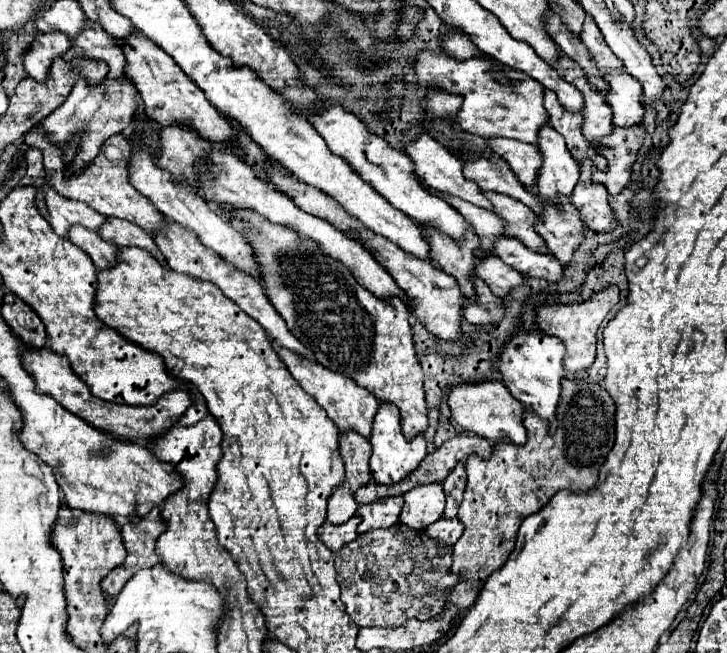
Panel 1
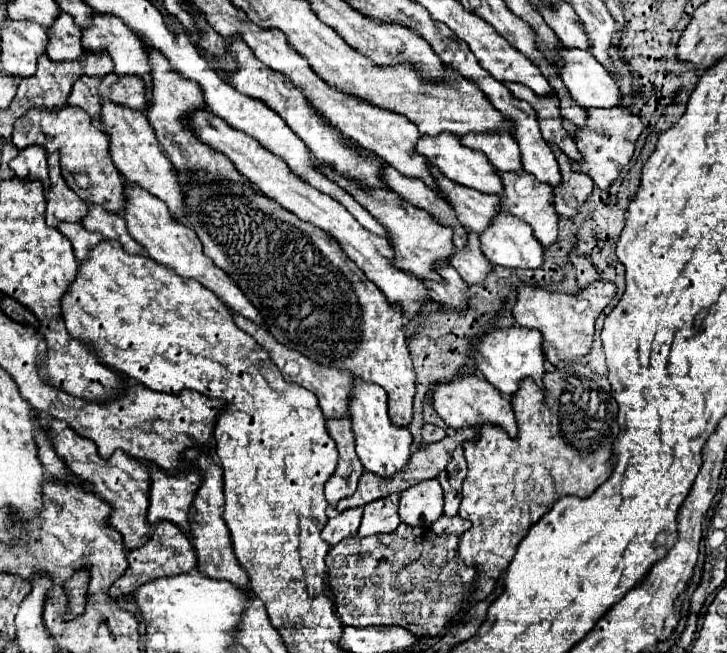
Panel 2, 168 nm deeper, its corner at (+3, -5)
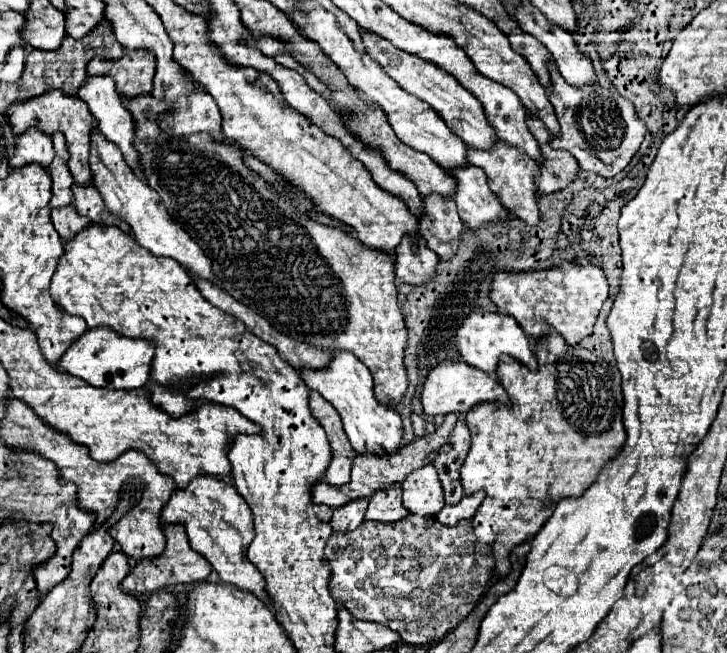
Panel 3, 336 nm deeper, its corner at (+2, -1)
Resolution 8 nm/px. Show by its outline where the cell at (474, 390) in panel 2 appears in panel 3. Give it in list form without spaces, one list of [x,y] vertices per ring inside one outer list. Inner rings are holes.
[[[443,360],[439,362],[425,378],[423,388],[421,388],[421,404],[423,412],[427,416],[437,416],[437,414],[465,414],[469,408],[481,402],[503,402],[507,404],[507,392],[501,386],[499,380],[491,378],[489,374],[481,374],[481,370],[469,366],[467,362],[461,360]]]

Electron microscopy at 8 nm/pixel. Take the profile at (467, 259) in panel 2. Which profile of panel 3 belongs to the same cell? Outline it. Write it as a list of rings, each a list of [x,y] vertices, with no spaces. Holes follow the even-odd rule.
[[[423,198],[425,218],[419,218],[419,234],[443,260],[449,260],[459,246],[463,222],[453,198]]]

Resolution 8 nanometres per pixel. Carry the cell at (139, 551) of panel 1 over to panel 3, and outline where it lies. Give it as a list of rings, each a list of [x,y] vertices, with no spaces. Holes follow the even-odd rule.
[[[167,524],[165,538],[167,538],[165,552],[159,558],[139,562],[131,570],[131,574],[121,582],[121,590],[125,590],[125,592],[155,592],[155,590],[161,590],[161,588],[173,586],[173,584],[203,582],[211,574],[211,564],[201,554],[191,550],[185,528],[181,524]]]

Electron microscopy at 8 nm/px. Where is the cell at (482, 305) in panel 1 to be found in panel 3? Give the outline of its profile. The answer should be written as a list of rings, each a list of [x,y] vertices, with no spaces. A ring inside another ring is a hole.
[[[421,240],[417,254],[413,254],[413,246],[409,246],[409,242],[401,242],[401,246],[397,246],[395,274],[401,282],[419,286],[435,276],[437,262],[439,256],[425,246],[425,240]]]

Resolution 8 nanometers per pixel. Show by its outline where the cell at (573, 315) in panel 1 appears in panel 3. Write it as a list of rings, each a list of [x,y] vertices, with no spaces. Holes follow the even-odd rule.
[[[561,262],[559,268],[563,270],[563,280],[559,280],[557,284],[541,278],[541,274],[537,272],[497,272],[491,282],[489,298],[499,308],[499,312],[515,318],[527,336],[539,338],[553,328],[565,338],[567,344],[575,346],[591,334],[599,310],[607,300],[609,286],[605,272],[599,266]]]

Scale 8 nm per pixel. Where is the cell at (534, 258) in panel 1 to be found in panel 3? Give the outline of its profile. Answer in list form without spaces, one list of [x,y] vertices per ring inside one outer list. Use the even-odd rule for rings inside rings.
[[[463,166],[449,170],[453,178],[457,178],[457,194],[453,200],[461,214],[461,220],[469,228],[479,228],[487,222],[499,222],[505,218],[507,210],[501,206],[497,194],[491,192],[487,178],[481,168]]]

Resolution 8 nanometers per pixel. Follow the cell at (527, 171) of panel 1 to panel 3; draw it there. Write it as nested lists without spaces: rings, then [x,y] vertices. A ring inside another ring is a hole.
[[[365,32],[363,36],[363,44],[369,50],[369,54],[381,64],[381,68],[409,94],[413,94],[415,98],[427,102],[441,118],[443,122],[449,126],[451,132],[455,132],[467,146],[471,148],[479,148],[479,150],[487,150],[495,144],[497,136],[495,130],[491,128],[491,124],[485,118],[483,106],[481,102],[477,102],[477,98],[467,92],[451,74],[447,74],[445,70],[441,70],[439,66],[433,66],[431,62],[425,62],[413,54],[407,54],[403,50],[397,50],[391,42],[387,42],[385,38],[373,34],[373,32]]]

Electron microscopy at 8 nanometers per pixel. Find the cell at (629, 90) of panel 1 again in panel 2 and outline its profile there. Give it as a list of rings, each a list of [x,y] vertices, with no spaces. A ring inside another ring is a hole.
[[[562,50],[564,68],[560,76],[570,96],[584,108],[614,108],[620,106],[622,94],[612,74],[584,50]]]

